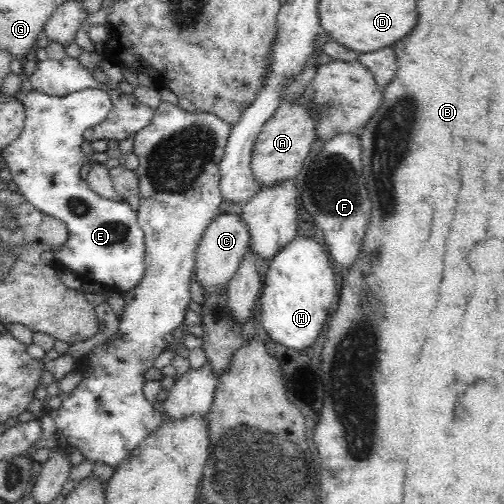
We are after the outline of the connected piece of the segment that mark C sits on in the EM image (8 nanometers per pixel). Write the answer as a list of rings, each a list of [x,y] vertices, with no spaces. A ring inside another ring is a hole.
[[[225,213],[214,218],[203,232],[195,252],[193,276],[201,289],[218,291],[228,287],[242,262],[242,256],[247,252],[248,243],[249,231],[244,218],[240,219],[234,213]]]

